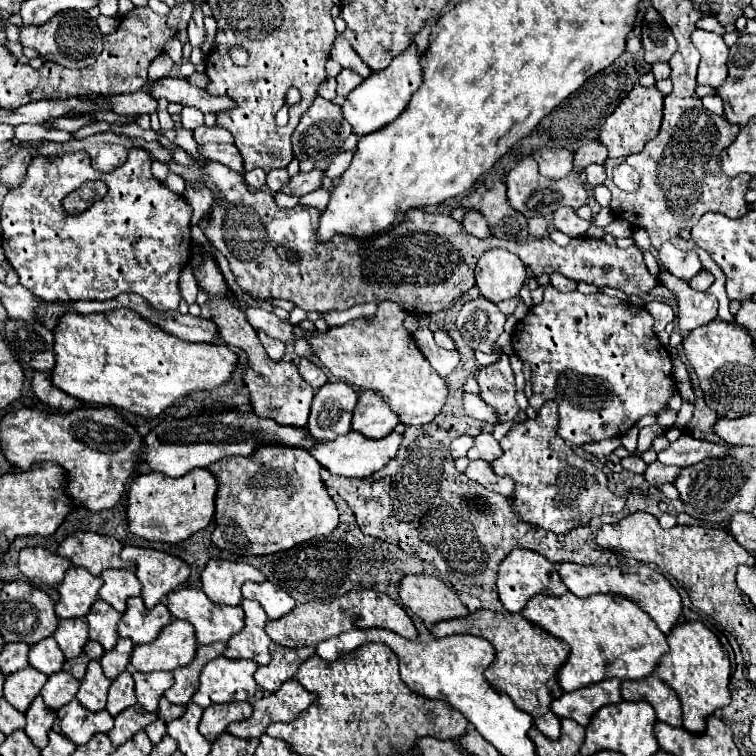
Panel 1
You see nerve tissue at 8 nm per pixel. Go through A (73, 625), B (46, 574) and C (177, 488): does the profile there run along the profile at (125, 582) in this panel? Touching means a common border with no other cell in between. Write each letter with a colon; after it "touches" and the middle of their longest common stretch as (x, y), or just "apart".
A: apart
B: apart
C: apart

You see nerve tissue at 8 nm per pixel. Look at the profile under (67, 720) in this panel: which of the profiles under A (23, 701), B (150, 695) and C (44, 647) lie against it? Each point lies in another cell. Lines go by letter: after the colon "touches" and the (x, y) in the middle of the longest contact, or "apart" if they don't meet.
A: apart
B: apart
C: apart

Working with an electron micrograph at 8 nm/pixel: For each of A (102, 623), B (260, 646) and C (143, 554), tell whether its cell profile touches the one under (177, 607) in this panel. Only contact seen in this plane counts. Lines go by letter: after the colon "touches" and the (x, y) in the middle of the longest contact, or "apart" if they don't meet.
A: apart
B: touches (243, 626)
C: touches (175, 589)

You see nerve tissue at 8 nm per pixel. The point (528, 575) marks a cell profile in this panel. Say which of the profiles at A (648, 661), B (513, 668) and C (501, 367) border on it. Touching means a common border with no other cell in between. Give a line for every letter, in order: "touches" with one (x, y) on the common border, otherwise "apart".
A: touches (542, 593)
B: touches (512, 612)
C: apart

